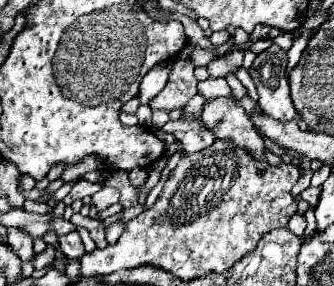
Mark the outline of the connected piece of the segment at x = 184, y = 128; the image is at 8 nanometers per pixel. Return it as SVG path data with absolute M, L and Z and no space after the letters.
M185 120L167 122L161 130L171 132L183 144L185 154L199 152L215 142L215 136L209 130L205 130L199 120L195 120L195 122L185 122Z

